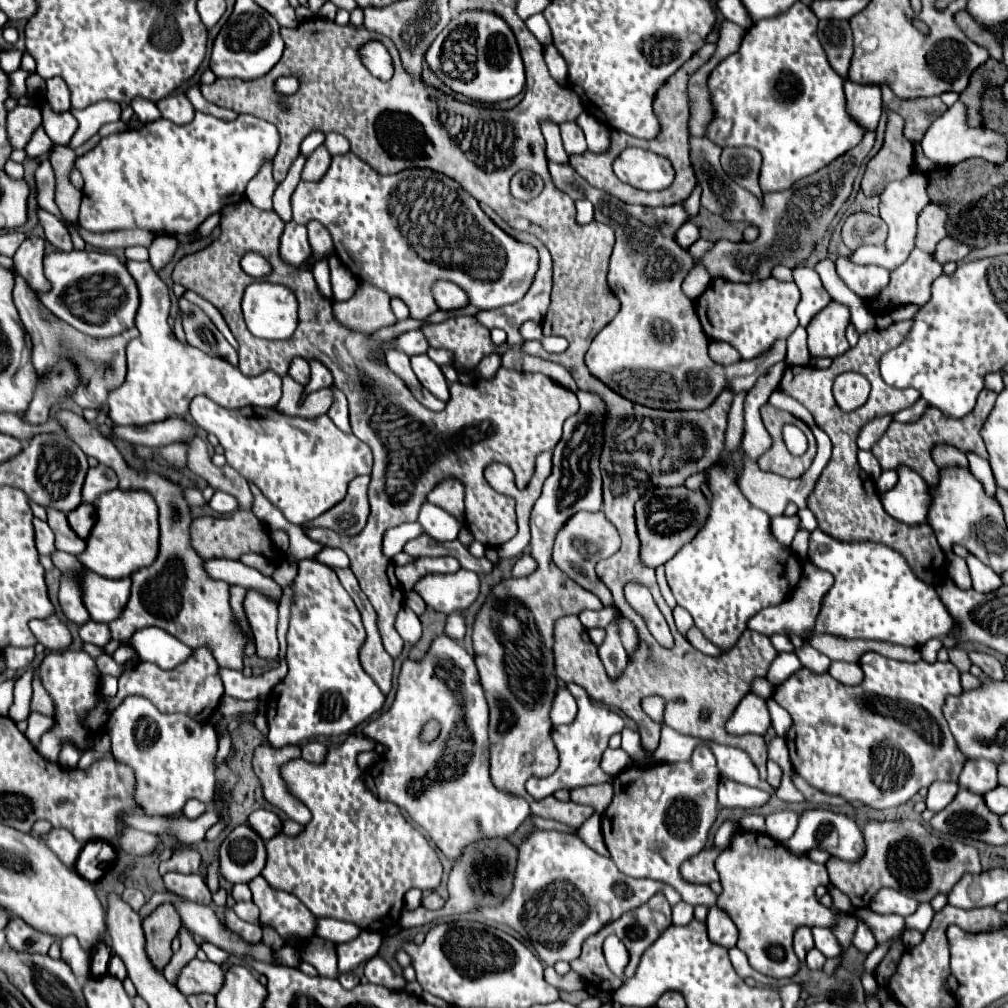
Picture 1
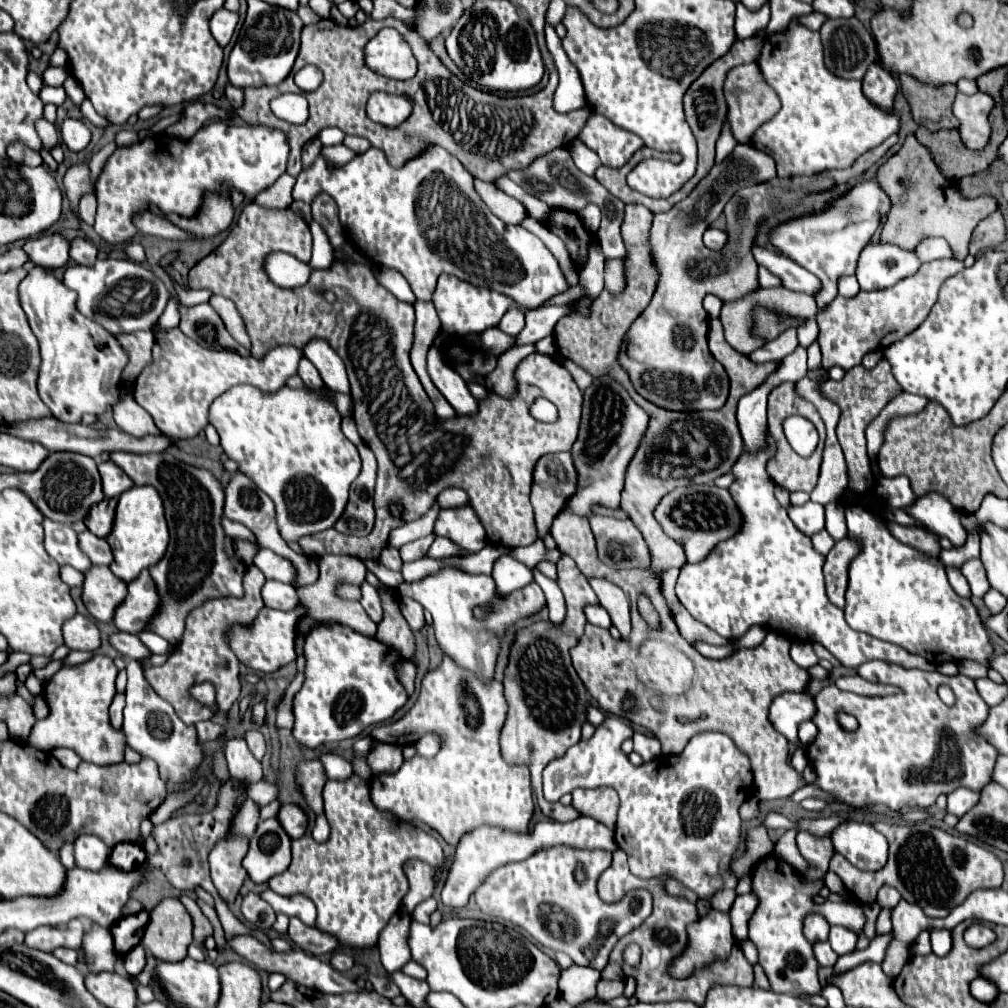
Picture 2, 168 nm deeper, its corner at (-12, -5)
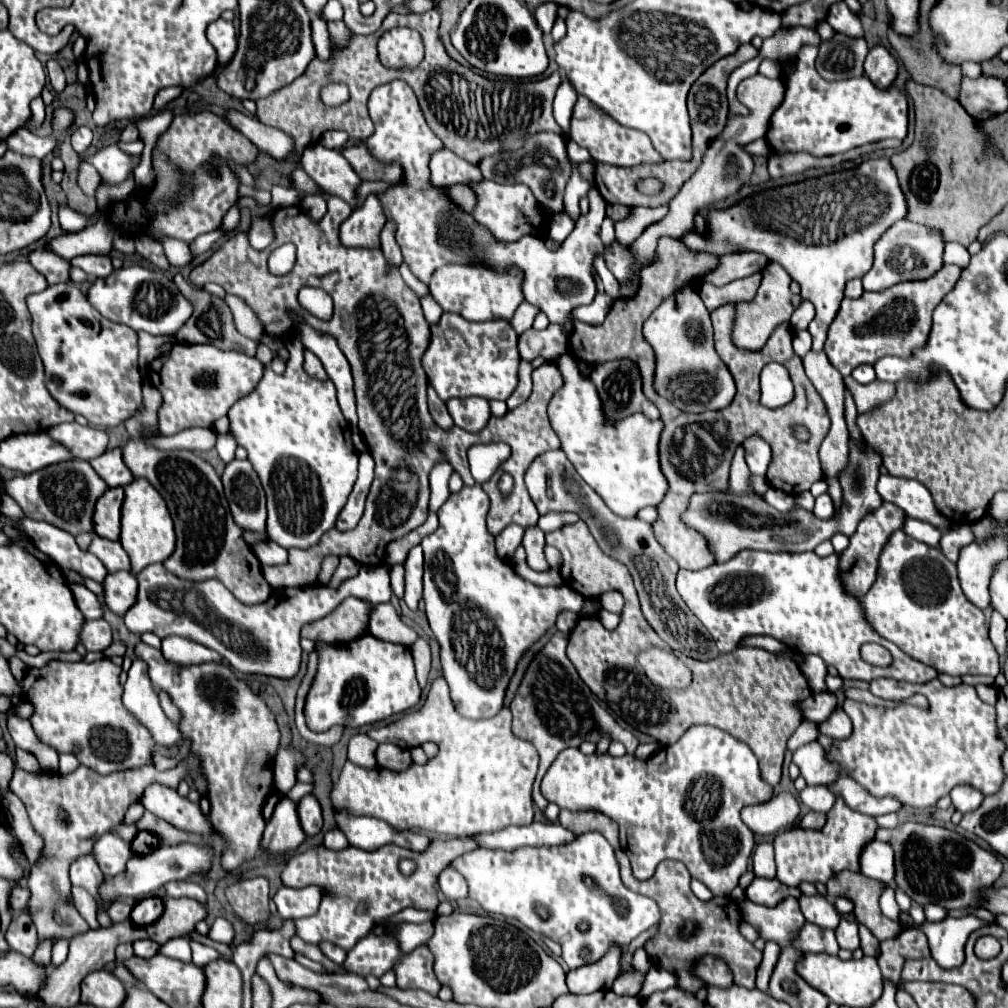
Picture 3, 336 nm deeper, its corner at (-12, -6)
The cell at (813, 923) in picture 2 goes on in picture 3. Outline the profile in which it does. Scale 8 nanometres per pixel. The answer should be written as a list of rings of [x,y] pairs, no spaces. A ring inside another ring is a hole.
[[[802,895],[800,909],[802,909],[806,921],[818,925],[820,929],[836,929],[840,923],[840,917],[838,917],[834,905],[822,895],[816,895],[816,897]]]

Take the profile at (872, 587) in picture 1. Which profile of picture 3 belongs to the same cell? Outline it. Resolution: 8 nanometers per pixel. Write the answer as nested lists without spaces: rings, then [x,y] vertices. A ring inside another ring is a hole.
[[[894,531],[878,563],[876,581],[860,599],[866,623],[884,639],[898,645],[906,655],[948,675],[992,675],[1000,671],[998,653],[988,637],[984,613],[966,599],[960,589],[956,565],[940,549],[928,547],[904,531]],[[946,585],[946,593],[934,599],[932,587]]]

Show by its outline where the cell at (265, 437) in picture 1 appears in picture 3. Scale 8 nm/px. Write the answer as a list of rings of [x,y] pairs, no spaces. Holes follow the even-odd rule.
[[[298,339],[288,341],[290,359],[286,363],[286,371],[276,375],[274,371],[266,369],[258,387],[240,397],[230,409],[230,435],[236,439],[240,447],[248,451],[248,461],[252,463],[254,471],[258,473],[262,487],[268,497],[268,529],[272,541],[282,547],[312,547],[318,539],[336,525],[336,519],[346,505],[346,499],[352,491],[352,485],[358,475],[358,451],[350,439],[348,421],[344,419],[338,401],[336,389],[330,381],[318,381],[304,373],[304,347]]]

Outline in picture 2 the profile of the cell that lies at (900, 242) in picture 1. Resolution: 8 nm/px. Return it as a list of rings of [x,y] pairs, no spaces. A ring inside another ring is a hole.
[[[926,238],[916,246],[916,256],[922,262],[932,262],[932,260],[942,260],[942,258],[954,258],[954,252],[950,244],[942,238]]]

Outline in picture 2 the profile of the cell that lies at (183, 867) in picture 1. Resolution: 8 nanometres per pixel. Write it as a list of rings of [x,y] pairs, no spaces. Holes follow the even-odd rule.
[[[228,778],[226,786],[220,786],[220,794],[218,794],[218,802],[216,802],[216,810],[202,814],[202,816],[174,816],[162,824],[154,826],[154,840],[158,844],[158,852],[154,856],[150,856],[150,864],[158,870],[164,872],[164,876],[168,878],[168,882],[184,892],[192,892],[194,888],[204,888],[208,894],[212,894],[214,898],[214,908],[218,912],[218,918],[222,920],[222,928],[226,934],[226,940],[234,938],[234,936],[254,936],[258,938],[266,948],[272,950],[270,938],[266,932],[262,930],[254,930],[250,926],[246,926],[244,922],[240,922],[226,906],[226,902],[218,896],[218,890],[212,884],[210,878],[210,868],[208,868],[208,854],[214,848],[214,844],[218,842],[218,838],[224,838],[226,830],[230,828],[230,822],[234,818],[234,814],[238,812],[238,808],[242,806],[242,802],[246,800],[246,790],[242,786],[242,782]]]

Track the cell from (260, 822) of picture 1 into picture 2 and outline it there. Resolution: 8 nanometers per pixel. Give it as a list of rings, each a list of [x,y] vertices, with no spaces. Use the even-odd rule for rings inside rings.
[[[284,804],[278,812],[278,818],[280,818],[280,824],[284,826],[284,830],[288,832],[290,838],[302,838],[304,832],[306,832],[306,826],[308,826],[308,814],[296,806],[296,804]]]

